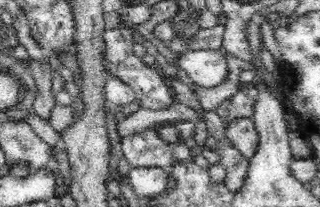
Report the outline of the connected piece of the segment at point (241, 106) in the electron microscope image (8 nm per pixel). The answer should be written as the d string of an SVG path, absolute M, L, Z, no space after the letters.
M255 82L240 83L236 93L219 104L216 109L217 115L219 115L225 126L233 118L251 118L257 95L259 95L259 90L257 90Z

